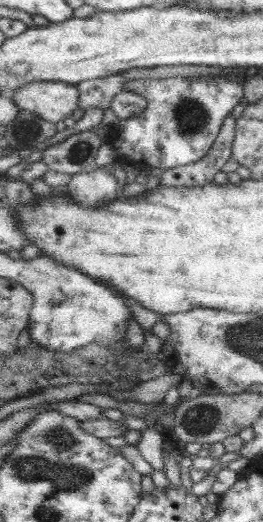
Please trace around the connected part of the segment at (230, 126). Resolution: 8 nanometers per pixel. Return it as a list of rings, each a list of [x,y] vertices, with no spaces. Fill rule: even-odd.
[[[229,114],[221,126],[221,132],[219,132],[216,143],[213,144],[212,150],[203,159],[193,164],[165,170],[161,176],[159,187],[161,185],[200,187],[212,183],[215,174],[221,172],[225,164],[231,160],[236,137],[236,122],[237,119]]]

